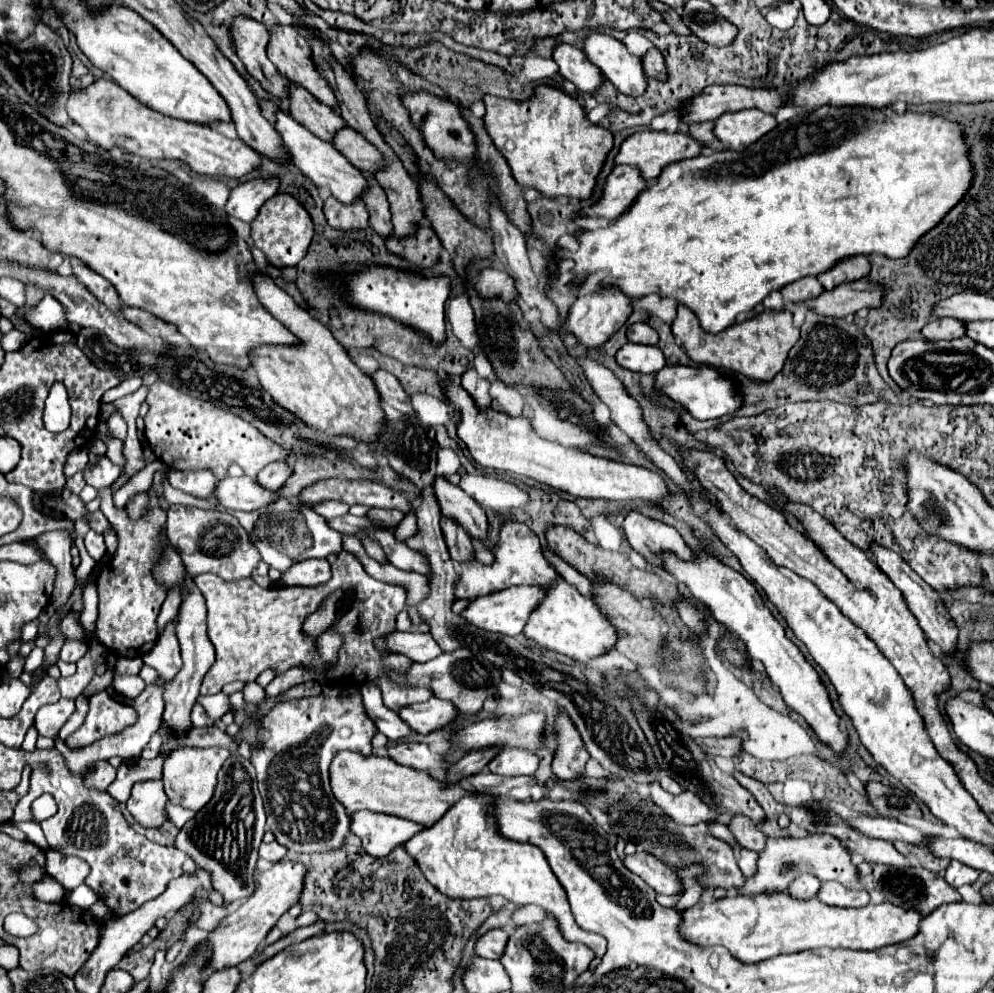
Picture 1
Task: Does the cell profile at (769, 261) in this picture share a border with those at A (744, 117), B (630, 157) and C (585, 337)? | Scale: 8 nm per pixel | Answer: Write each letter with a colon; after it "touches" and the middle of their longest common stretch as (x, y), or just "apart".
A: touches (754, 141)
B: touches (671, 162)
C: touches (617, 290)

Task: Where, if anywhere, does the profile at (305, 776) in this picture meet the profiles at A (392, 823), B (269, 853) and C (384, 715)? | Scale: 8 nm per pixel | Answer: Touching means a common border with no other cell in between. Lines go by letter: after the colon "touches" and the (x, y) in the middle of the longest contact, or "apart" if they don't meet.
A: touches (350, 823)
B: touches (281, 844)
C: touches (366, 711)

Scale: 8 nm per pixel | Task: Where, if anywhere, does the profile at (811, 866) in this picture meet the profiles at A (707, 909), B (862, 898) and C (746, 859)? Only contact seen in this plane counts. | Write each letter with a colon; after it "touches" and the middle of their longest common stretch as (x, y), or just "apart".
A: touches (762, 893)
B: touches (844, 885)
C: touches (757, 867)

